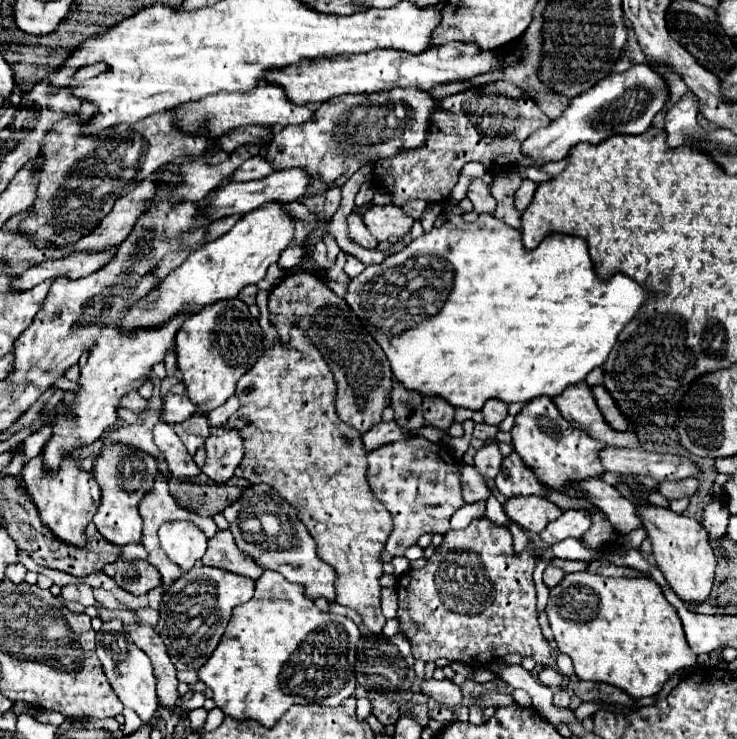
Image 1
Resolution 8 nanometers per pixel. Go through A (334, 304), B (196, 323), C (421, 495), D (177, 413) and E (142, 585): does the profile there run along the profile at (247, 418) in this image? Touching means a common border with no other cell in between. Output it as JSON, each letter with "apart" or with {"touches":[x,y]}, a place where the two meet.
{"A":{"touches":[329,368]},"B":{"touches":[248,370]},"C":{"touches":[379,501]},"D":"apart","E":"apart"}

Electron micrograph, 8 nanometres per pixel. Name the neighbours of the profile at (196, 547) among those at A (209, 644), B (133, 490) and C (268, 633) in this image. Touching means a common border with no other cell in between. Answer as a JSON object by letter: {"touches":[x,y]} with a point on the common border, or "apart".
{"A":{"touches":[193,566]},"B":"apart","C":"apart"}

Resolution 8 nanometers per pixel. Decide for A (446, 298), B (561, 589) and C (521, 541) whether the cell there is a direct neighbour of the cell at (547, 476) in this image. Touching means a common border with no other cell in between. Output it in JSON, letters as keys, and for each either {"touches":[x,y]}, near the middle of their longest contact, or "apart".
{"A":{"touches":[539,396]},"B":"apart","C":"apart"}

